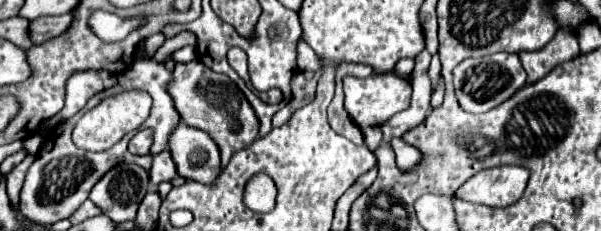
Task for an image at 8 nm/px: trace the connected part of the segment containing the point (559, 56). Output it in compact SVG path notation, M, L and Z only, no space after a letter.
M559 30L557 36L537 52L521 52L519 58L527 72L527 84L547 76L557 64L573 60L579 54L579 40L573 30Z

